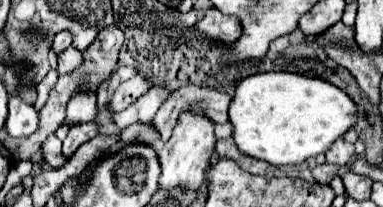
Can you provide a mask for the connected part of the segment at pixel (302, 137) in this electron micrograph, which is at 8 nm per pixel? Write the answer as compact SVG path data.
M264 72L244 78L236 84L236 92L232 96L228 118L234 126L234 142L246 156L264 160L274 166L282 164L300 164L310 156L324 154L334 140L338 140L348 128L356 122L356 106L340 88L332 86L320 78L308 78L292 72Z

